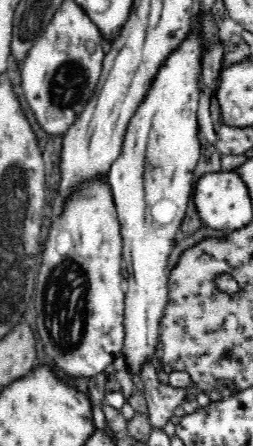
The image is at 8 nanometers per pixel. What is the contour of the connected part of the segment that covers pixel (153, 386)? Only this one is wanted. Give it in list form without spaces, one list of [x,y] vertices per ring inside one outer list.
[[[146,358],[137,369],[137,375],[142,381],[143,394],[147,401],[147,412],[154,428],[163,428],[166,421],[180,410],[185,401],[185,389],[172,389],[168,384],[162,384],[156,376],[155,367]]]

